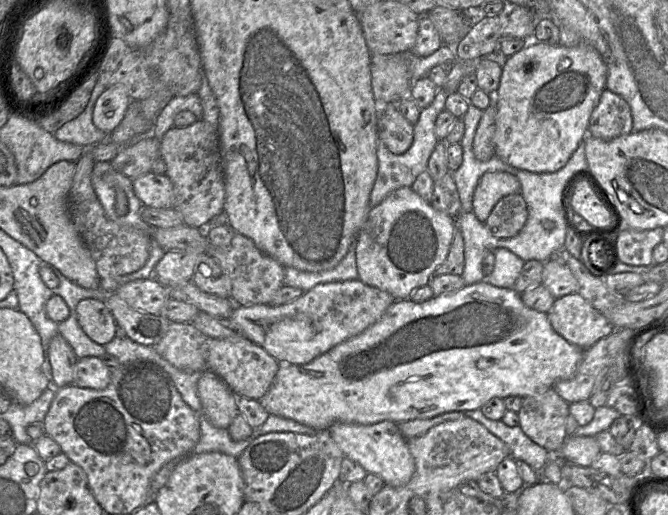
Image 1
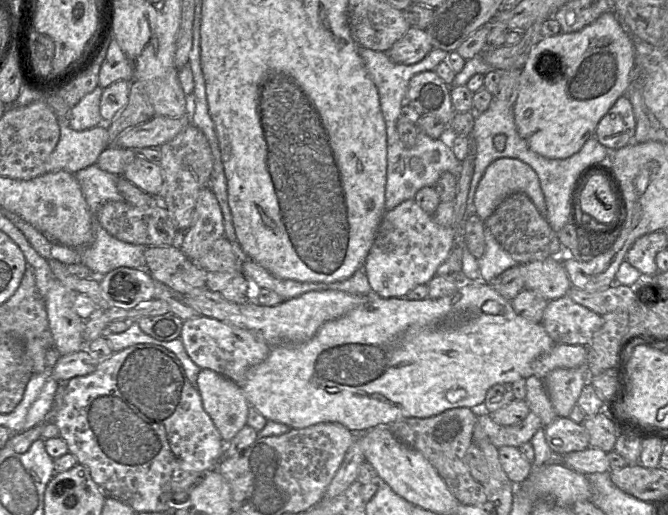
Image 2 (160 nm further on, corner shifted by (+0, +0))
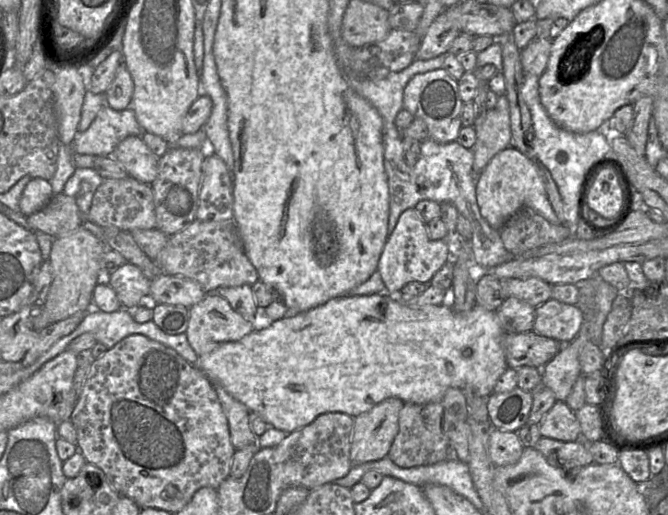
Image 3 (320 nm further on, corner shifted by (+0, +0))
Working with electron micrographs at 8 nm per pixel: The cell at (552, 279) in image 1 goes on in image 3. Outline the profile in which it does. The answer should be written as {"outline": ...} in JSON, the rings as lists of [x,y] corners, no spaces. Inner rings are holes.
{"outline":[[[510,278],[503,283],[507,297],[516,297],[535,308],[551,298],[552,285],[539,278]]]}

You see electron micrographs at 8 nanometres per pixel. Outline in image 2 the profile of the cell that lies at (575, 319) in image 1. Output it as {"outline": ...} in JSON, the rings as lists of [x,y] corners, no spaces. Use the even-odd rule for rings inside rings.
{"outline":[[[565,295],[548,302],[541,324],[555,343],[584,345],[588,347],[594,334],[602,326],[602,317]]]}

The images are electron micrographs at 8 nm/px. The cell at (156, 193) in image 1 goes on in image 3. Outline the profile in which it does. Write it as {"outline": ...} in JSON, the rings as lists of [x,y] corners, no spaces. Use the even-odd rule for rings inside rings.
{"outline":[[[140,136],[126,137],[112,156],[137,181],[150,185],[155,180],[159,157],[151,152]]]}

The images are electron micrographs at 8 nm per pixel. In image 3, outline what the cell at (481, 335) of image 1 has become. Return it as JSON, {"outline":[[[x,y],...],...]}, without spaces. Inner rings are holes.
{"outline":[[[386,292],[369,295],[342,295],[307,311],[275,320],[267,328],[253,330],[238,341],[223,342],[211,351],[199,355],[195,366],[203,371],[213,384],[222,386],[252,413],[260,415],[268,426],[291,433],[310,424],[323,413],[342,412],[356,417],[390,397],[399,398],[404,403],[424,404],[441,400],[449,388],[461,390],[472,388],[478,395],[488,398],[494,392],[498,378],[508,367],[502,347],[504,334],[505,331],[500,325],[496,312],[487,310],[478,304],[469,311],[457,312],[449,302],[440,305],[408,306],[396,301]]]}

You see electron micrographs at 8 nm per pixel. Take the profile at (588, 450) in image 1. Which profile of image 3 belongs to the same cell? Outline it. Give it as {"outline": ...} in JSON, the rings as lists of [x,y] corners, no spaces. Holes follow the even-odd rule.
{"outline":[[[556,401],[546,413],[540,423],[540,434],[564,442],[582,440],[580,423],[565,401]]]}

